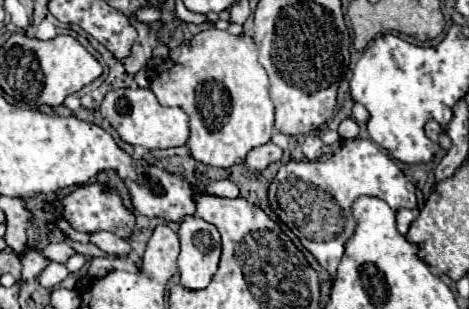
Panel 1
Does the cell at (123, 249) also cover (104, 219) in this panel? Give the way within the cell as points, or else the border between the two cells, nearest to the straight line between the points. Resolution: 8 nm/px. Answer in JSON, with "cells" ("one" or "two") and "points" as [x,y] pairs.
{"cells":"two","points":[[89,235],[92,232],[105,230],[116,234],[116,236],[129,239]]}

